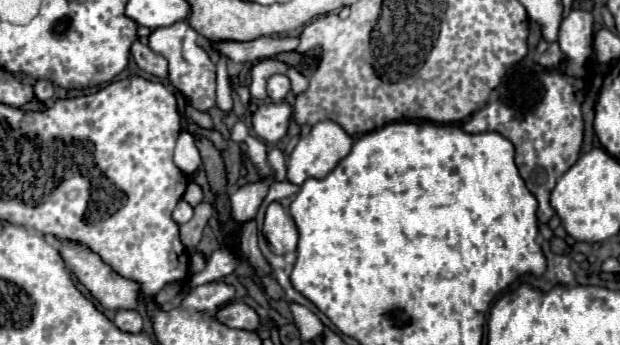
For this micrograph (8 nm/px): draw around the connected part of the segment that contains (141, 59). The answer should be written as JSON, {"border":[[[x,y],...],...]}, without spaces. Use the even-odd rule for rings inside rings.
{"border":[[[138,40],[132,44],[132,58],[134,58],[134,62],[138,64],[138,68],[142,72],[152,74],[152,76],[156,76],[160,80],[166,80],[166,76],[168,76],[166,60],[160,54],[152,52],[148,46],[140,44]]]}

